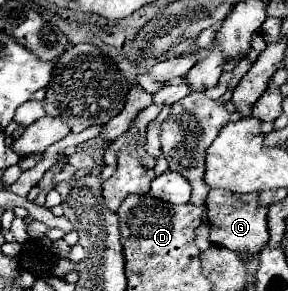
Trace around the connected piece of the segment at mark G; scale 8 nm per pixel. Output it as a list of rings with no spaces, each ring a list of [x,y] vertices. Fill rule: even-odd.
[[[211,189],[207,197],[207,217],[211,225],[211,243],[237,251],[241,257],[257,257],[259,251],[267,245],[267,209],[257,203],[259,193],[229,193],[225,189]]]

